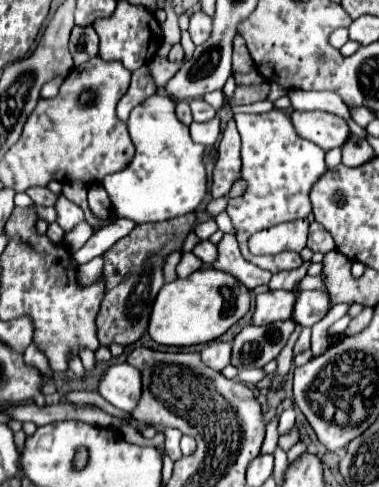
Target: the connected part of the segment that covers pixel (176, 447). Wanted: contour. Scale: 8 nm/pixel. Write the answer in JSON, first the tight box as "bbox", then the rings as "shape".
{"bbox":[154,425,182,461],"shape":[[[154,425],[154,429],[158,433],[164,433],[166,441],[164,441],[164,447],[166,447],[166,453],[172,461],[178,461],[182,457],[182,451],[180,451],[180,437],[182,433],[176,431],[176,429],[170,429],[170,427],[160,427],[160,425]]]}

